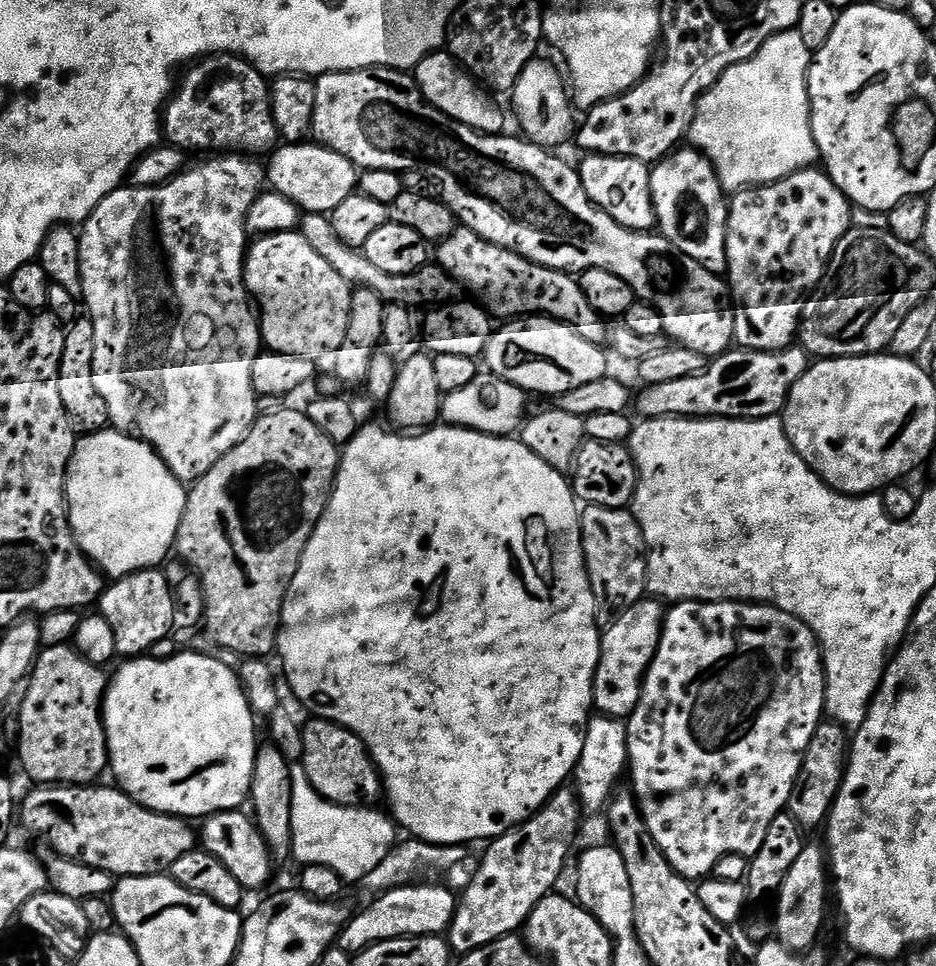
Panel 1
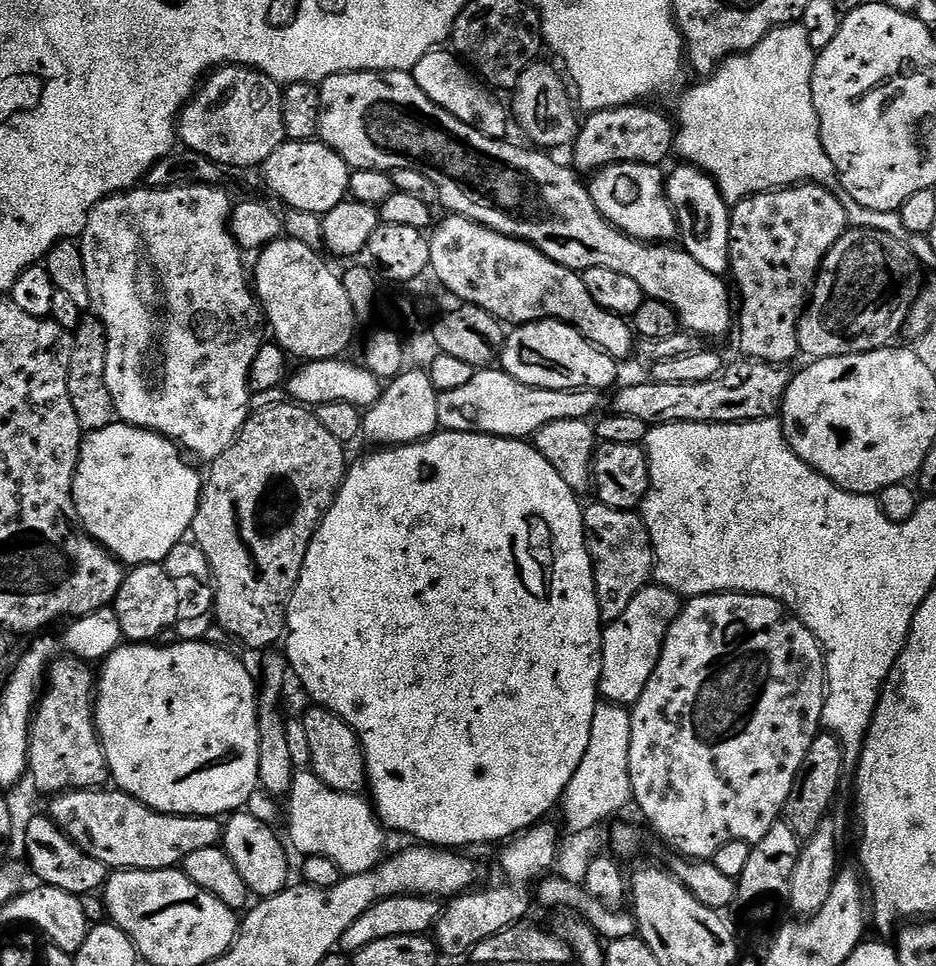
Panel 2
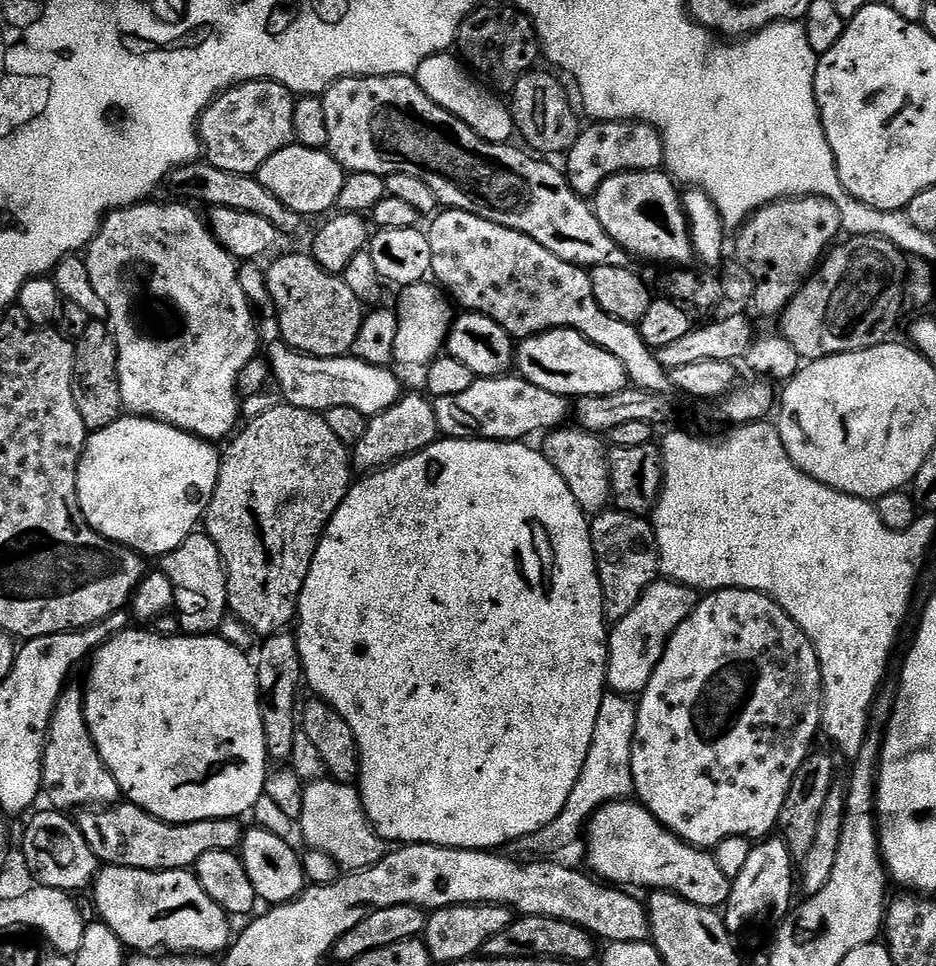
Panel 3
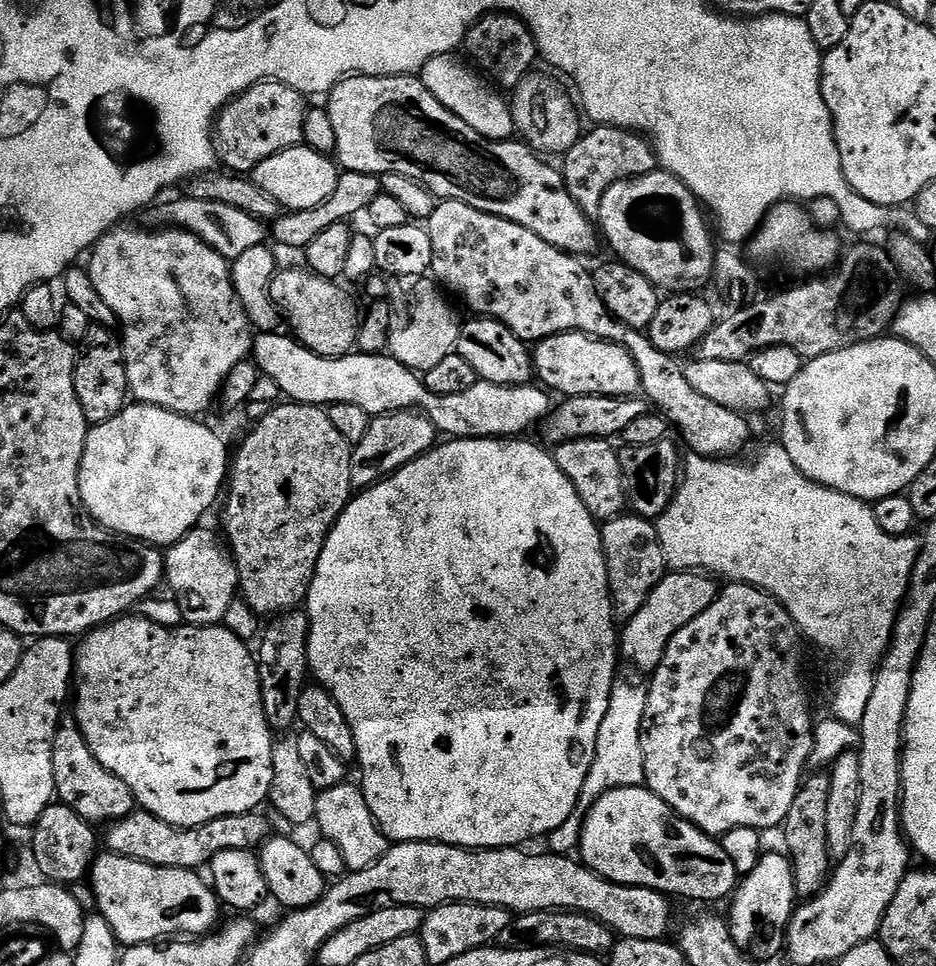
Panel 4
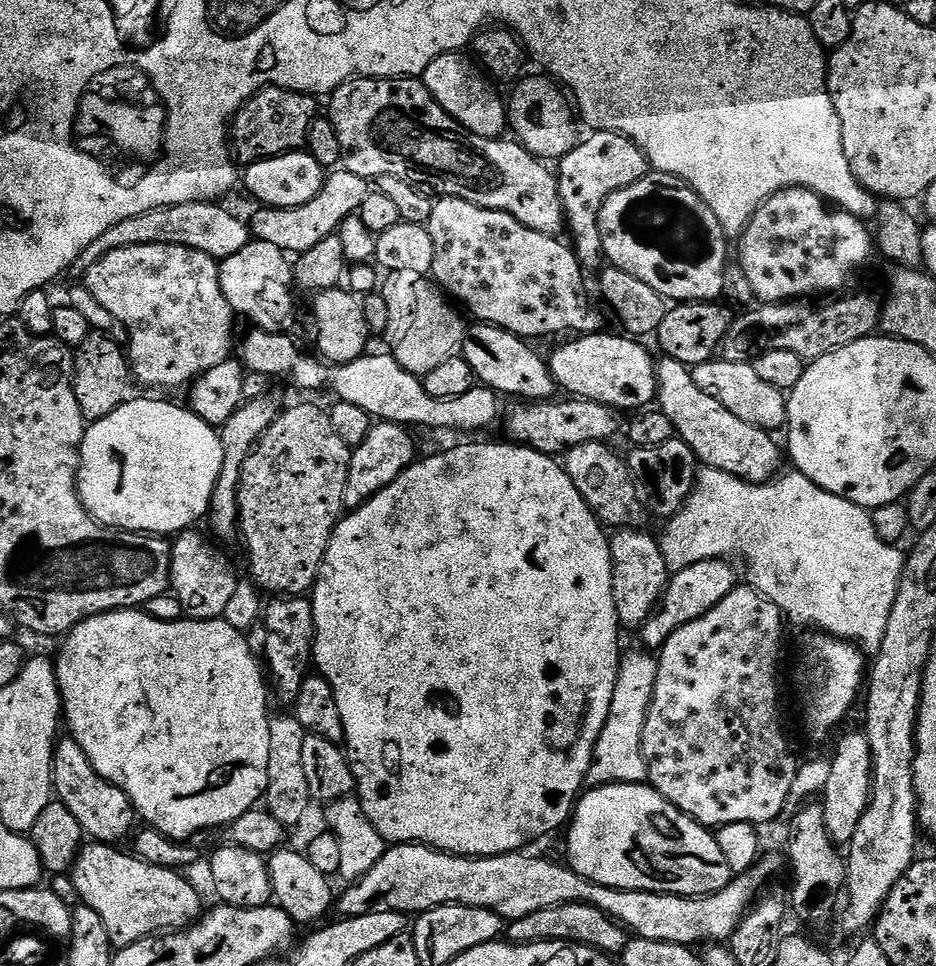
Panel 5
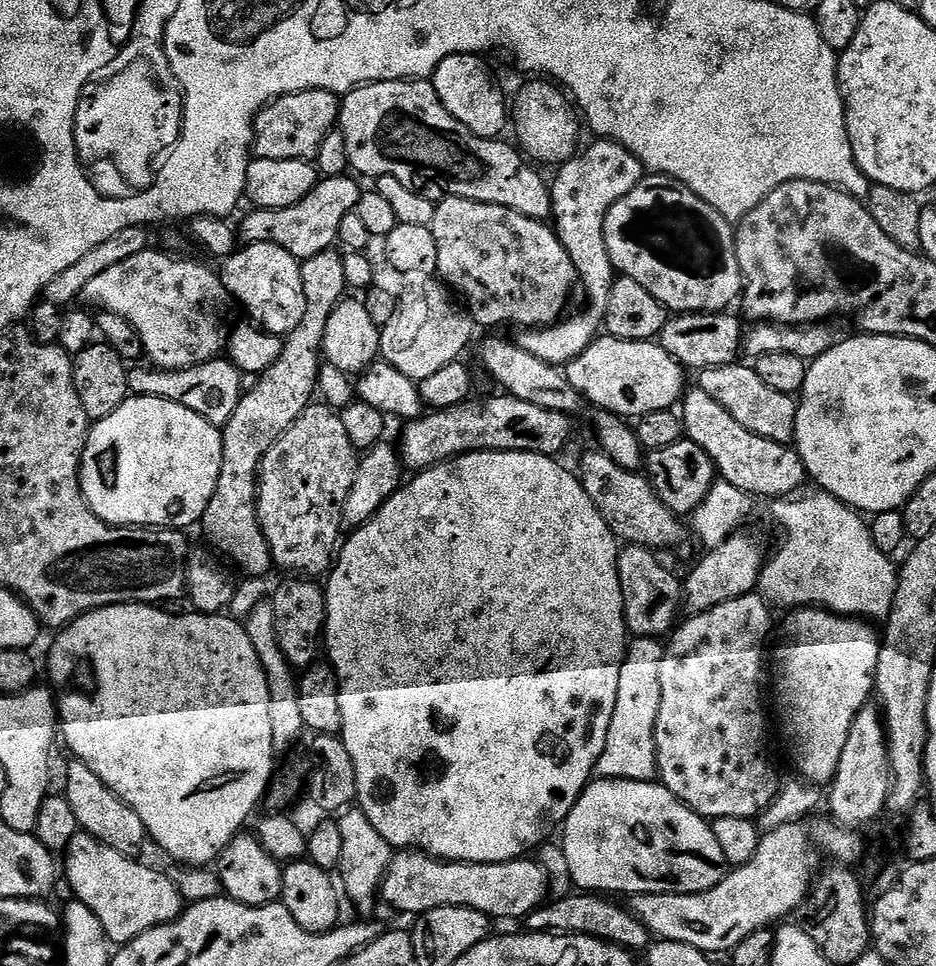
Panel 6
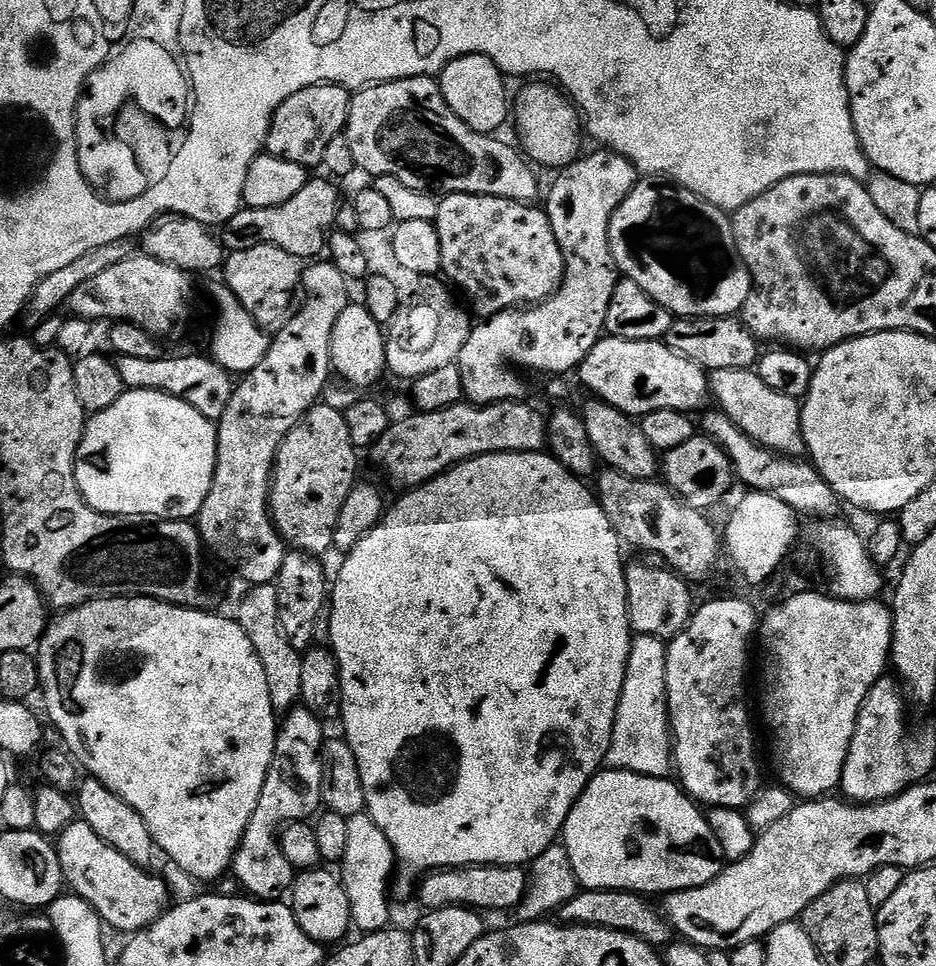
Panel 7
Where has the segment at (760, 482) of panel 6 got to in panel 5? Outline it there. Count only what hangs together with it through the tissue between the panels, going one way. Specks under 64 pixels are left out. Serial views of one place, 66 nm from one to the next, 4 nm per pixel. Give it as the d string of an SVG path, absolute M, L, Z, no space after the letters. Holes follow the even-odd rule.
M661 359L658 364L658 384L659 411L664 412L666 418L672 420L672 425L676 427L676 436L684 440L686 446L690 446L690 450L694 450L697 461L703 467L722 470L734 478L751 484L763 484L773 479L785 467L783 464L786 464L786 452L781 445L780 448L776 445L777 437L758 426L750 426L750 422L742 422L742 418L730 414L730 410L726 410L726 406L722 406L718 398L705 394L694 382L692 368L689 365L677 360Z

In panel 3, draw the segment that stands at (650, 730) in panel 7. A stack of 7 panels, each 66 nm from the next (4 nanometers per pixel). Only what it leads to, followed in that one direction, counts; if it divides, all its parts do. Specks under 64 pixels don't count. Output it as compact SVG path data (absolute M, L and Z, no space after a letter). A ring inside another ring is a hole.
M605 694L602 707L598 709L598 722L594 725L594 742L590 742L590 754L586 754L586 766L582 766L582 774L578 774L578 782L574 782L574 790L570 790L570 798L566 806L562 806L562 814L554 818L541 832L526 836L519 841L518 848L524 852L533 852L536 858L556 858L559 852L564 852L576 839L585 835L586 829L596 812L617 800L626 800L634 792L634 774L632 773L632 743L636 733L637 705L629 697L619 694Z

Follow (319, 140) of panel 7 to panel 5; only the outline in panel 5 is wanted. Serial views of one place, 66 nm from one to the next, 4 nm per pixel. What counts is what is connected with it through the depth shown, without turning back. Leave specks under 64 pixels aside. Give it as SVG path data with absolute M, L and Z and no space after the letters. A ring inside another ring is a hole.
M275 86L257 92L243 104L230 126L230 144L234 149L235 159L247 166L287 152L307 149L312 124L318 119L316 100L315 95L289 92L287 88Z

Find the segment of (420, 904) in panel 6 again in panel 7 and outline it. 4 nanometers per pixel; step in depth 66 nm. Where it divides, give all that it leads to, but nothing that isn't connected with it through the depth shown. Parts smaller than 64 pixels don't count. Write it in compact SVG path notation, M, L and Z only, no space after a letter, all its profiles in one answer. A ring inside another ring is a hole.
M477 866L474 868L450 868L437 870L423 877L424 885L418 888L420 900L425 904L425 909L435 910L437 908L450 908L453 906L467 906L473 910L485 910L489 908L492 912L504 912L507 908L516 910L524 900L525 892L529 888L529 873L523 867L497 868L495 866Z

